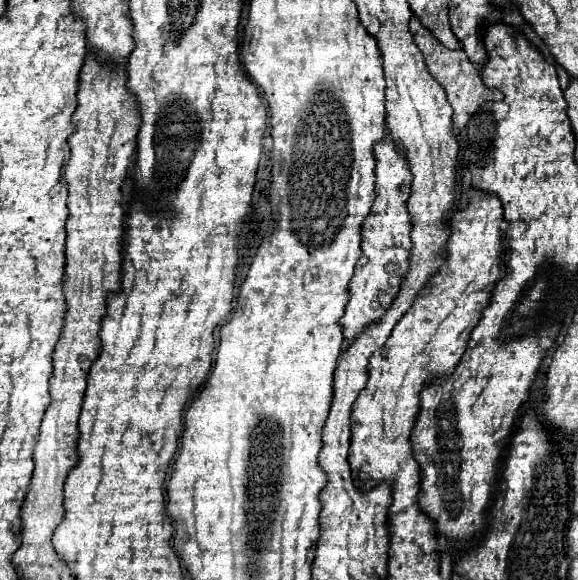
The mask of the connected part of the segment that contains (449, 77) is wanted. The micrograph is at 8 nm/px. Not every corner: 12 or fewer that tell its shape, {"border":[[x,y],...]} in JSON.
{"border":[[410,18],[430,74],[446,90],[456,128],[502,92],[484,86],[464,50],[450,50]]}

